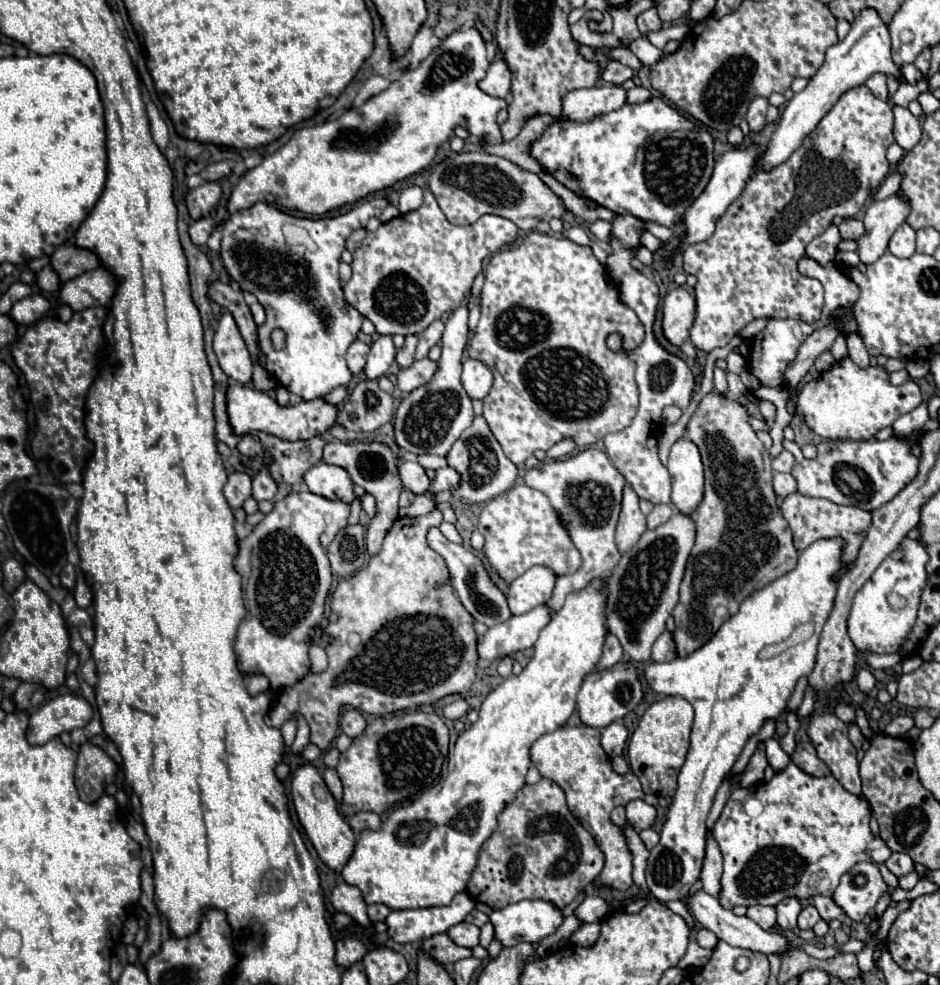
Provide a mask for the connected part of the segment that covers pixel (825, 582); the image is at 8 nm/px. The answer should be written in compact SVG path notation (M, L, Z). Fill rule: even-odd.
M840 538L816 540L800 552L798 566L792 572L748 596L740 604L738 614L726 620L704 648L698 648L686 658L674 658L672 662L652 662L644 670L644 680L654 692L686 698L696 714L690 750L678 774L676 796L660 830L660 842L648 856L646 884L656 900L678 900L698 880L706 854L704 822L716 790L732 770L748 738L762 728L766 718L776 718L786 708L798 678L812 672L818 638L836 596L836 582L832 576L842 566L840 548ZM808 622L814 624L814 634L808 640L772 658L760 658L766 646L788 640L796 626Z

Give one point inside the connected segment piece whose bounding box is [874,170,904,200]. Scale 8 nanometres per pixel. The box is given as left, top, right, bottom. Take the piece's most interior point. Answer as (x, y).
(892, 183)

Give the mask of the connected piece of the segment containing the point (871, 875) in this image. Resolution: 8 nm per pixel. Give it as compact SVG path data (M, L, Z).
M858 862L840 878L834 900L852 920L864 920L886 890L888 886L878 866L874 862Z

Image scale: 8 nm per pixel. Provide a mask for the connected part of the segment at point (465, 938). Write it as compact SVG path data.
M460 922L460 924L456 924L456 926L452 926L452 928L448 930L448 936L450 936L458 946L474 948L474 946L478 946L480 928L474 926L474 924L468 924L468 922Z

